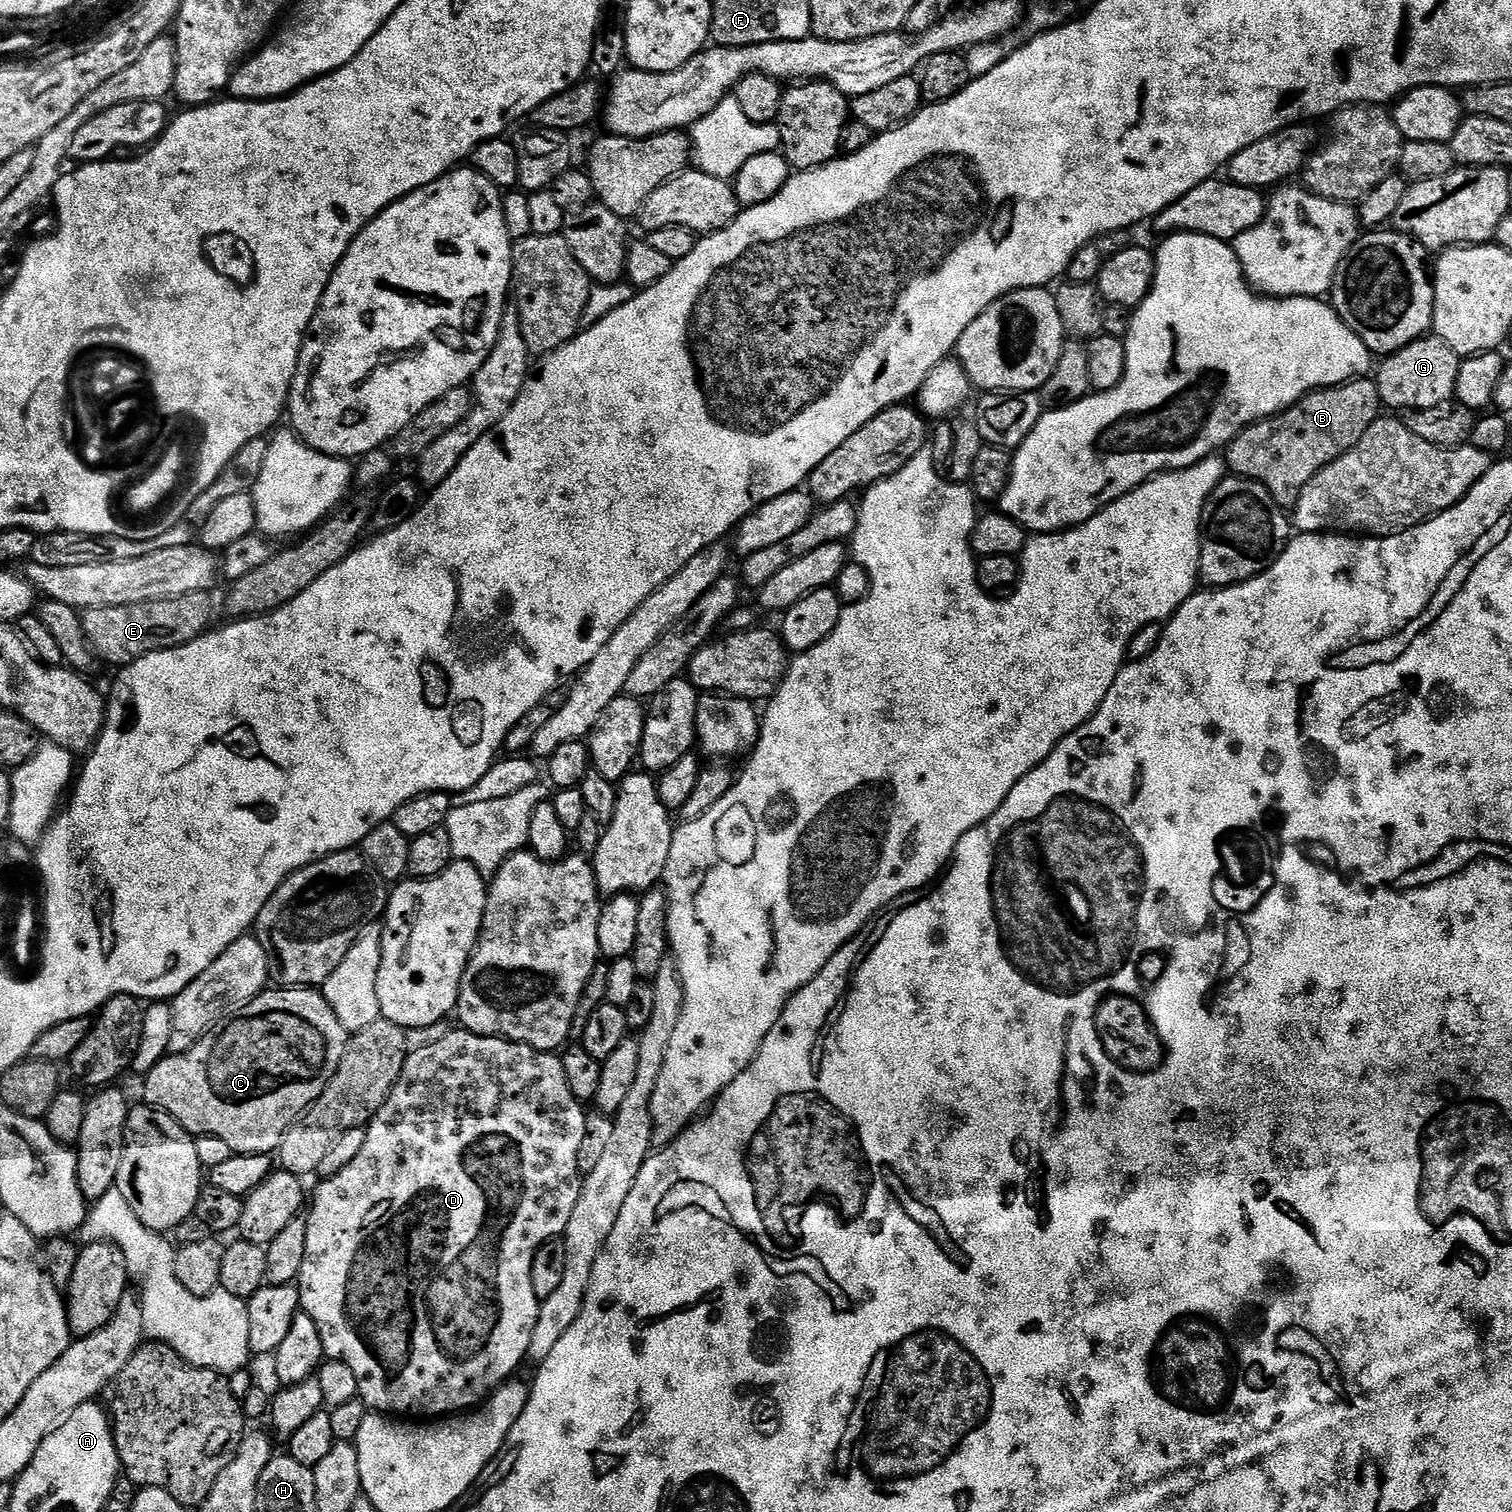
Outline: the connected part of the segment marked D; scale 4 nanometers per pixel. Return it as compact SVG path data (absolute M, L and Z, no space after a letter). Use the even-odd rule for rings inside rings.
M450 1030L438 1042L430 1042L421 1048L412 1048L406 1062L402 1066L402 1074L390 1090L390 1098L378 1110L374 1119L366 1125L366 1146L362 1146L359 1154L354 1154L354 1162L346 1166L346 1170L338 1170L328 1180L317 1183L316 1193L311 1193L310 1203L306 1208L308 1225L306 1226L306 1258L302 1262L302 1270L298 1287L300 1290L300 1306L303 1315L314 1318L314 1326L318 1326L318 1334L322 1334L322 1346L325 1357L329 1360L341 1360L350 1366L354 1378L358 1378L359 1399L364 1401L365 1408L376 1414L387 1414L392 1418L447 1418L453 1414L463 1413L484 1403L501 1384L513 1379L520 1368L520 1363L528 1360L530 1342L534 1334L534 1326L538 1322L541 1300L534 1294L534 1286L530 1282L530 1266L534 1266L534 1254L548 1240L563 1237L566 1226L570 1222L570 1214L574 1214L574 1206L578 1206L578 1194L582 1187L582 1173L578 1170L578 1149L582 1142L582 1133L586 1131L588 1112L585 1105L574 1098L570 1090L570 1082L566 1082L564 1061L556 1052L539 1052L525 1044L515 1044L513 1040L502 1040L498 1036L479 1036L473 1032Z

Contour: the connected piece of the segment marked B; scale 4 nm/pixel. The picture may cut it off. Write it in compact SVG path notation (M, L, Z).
M1357 378L1347 380L1344 384L1336 384L1332 388L1315 388L1313 392L1307 392L1294 406L1284 409L1276 416L1255 420L1250 426L1243 428L1227 446L1227 471L1233 476L1257 480L1262 486L1266 486L1266 490L1270 490L1280 508L1291 509L1310 478L1314 478L1323 468L1330 466L1330 462L1358 446L1358 442L1362 442L1362 434L1366 434L1366 430L1370 430L1372 423L1381 419L1381 416L1382 405L1375 379Z

